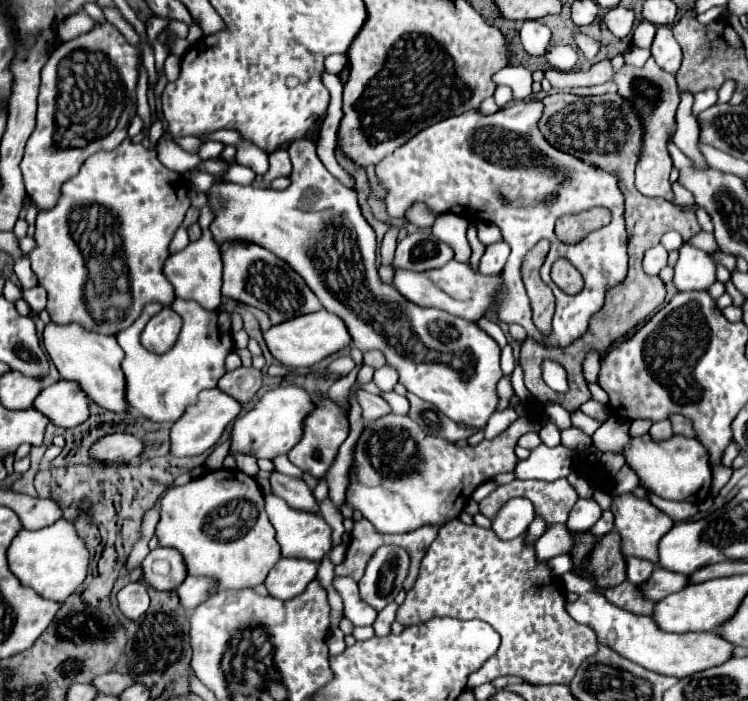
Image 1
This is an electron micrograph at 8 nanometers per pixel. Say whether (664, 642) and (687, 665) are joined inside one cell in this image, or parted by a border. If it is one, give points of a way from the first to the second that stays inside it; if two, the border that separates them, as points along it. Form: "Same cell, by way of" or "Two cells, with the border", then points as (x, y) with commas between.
Same cell, by way of (677, 653)

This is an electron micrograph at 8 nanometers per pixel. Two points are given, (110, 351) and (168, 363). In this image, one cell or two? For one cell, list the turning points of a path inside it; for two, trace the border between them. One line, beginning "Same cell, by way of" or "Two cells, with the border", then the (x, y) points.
Two cells, with the border (116, 338), (124, 354), (121, 368), (126, 376), (127, 400), (130, 411)

